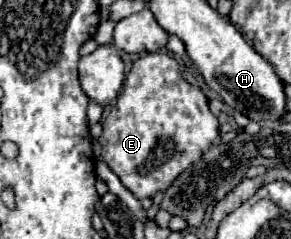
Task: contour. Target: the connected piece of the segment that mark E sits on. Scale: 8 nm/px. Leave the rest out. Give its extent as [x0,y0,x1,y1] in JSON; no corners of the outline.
[100,53,220,199]

